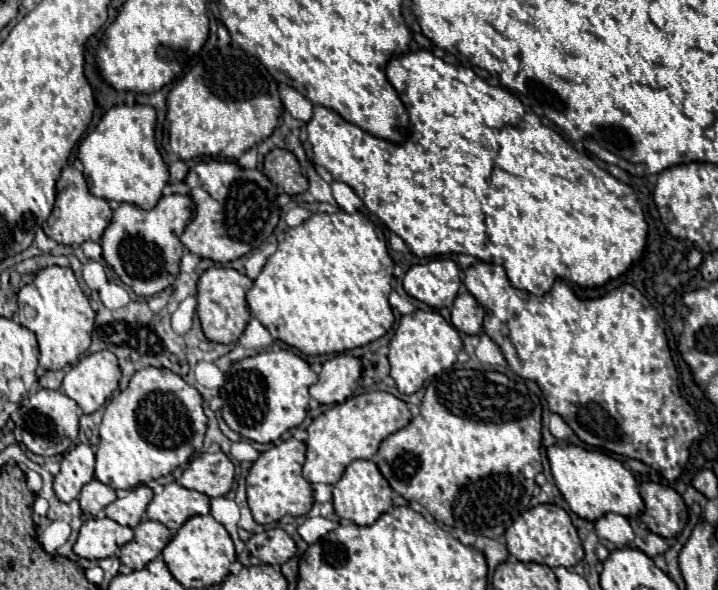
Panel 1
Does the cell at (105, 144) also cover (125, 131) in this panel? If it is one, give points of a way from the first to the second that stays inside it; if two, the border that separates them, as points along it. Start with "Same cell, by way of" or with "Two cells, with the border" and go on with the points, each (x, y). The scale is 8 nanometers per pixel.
Same cell, by way of (119, 142)

